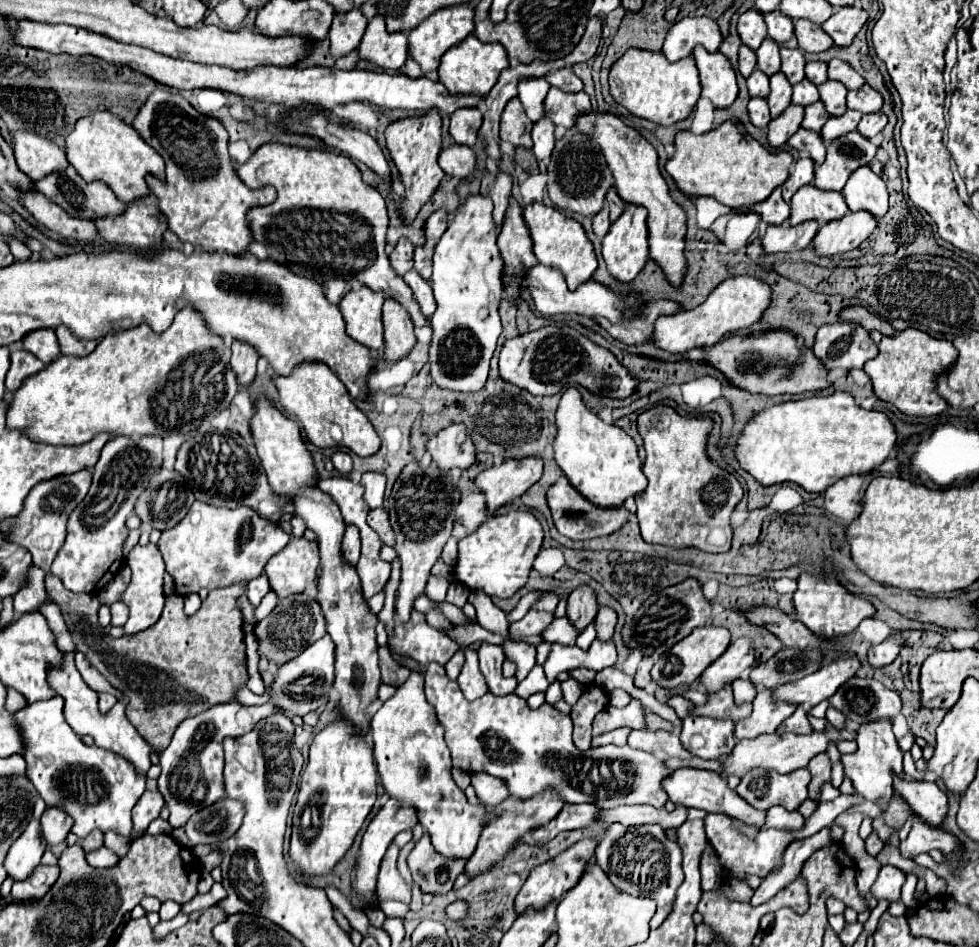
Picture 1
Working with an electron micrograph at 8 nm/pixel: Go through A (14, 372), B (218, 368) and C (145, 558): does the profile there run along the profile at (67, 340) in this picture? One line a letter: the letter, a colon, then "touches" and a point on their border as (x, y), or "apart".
A: apart
B: touches (80, 356)
C: apart

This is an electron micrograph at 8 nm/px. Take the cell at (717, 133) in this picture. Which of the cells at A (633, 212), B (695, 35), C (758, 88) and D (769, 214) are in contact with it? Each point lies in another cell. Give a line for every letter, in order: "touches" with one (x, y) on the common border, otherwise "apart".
A: apart
B: apart
C: apart
D: touches (767, 197)

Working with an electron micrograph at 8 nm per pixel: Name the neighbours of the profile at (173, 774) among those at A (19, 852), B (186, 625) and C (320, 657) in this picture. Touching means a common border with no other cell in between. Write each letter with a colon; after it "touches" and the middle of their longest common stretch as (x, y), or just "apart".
A: apart
B: touches (191, 717)
C: touches (276, 705)

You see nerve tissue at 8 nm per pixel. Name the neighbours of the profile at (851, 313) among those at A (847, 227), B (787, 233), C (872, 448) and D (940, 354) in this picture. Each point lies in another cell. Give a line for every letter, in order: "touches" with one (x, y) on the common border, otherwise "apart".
A: apart
B: apart
C: apart
D: touches (882, 333)

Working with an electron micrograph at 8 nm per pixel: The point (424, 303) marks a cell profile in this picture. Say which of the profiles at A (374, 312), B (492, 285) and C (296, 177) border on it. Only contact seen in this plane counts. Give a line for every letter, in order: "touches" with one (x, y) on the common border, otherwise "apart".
A: apart
B: touches (434, 298)
C: touches (413, 298)

